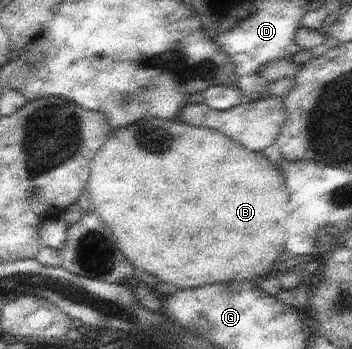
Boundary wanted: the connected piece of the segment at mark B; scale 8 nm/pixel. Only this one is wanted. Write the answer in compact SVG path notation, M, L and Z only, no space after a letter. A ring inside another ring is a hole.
M145 118L139 123L129 124L127 128L112 131L105 144L95 152L89 162L90 174L86 186L95 214L111 229L121 252L136 269L153 274L159 282L169 282L177 288L201 288L215 282L243 282L257 276L267 276L278 259L286 257L286 224L291 214L290 196L286 187L282 167L275 166L259 151L245 148L240 142L233 141L222 132L207 127L196 127L178 118L163 120Z

